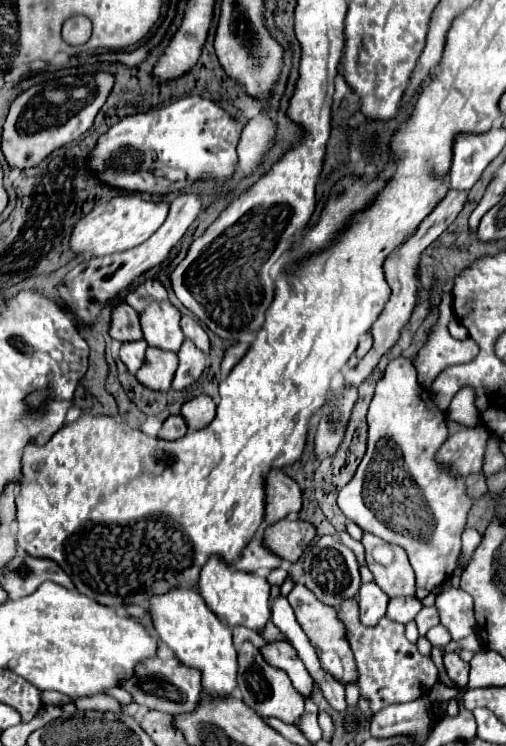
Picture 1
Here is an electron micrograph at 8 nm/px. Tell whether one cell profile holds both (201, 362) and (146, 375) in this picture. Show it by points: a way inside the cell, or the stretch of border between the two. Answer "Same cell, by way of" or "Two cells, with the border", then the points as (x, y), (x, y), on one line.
Two cells, with the border (171, 389), (171, 385), (176, 370), (179, 366), (179, 358), (177, 353)

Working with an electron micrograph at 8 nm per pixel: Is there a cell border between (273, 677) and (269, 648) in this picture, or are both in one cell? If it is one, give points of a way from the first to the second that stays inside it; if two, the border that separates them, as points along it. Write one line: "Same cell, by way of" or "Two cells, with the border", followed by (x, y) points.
Two cells, with the border (260, 650), (268, 664), (284, 670), (292, 681), (294, 688), (296, 688), (297, 693), (302, 694), (305, 699)

